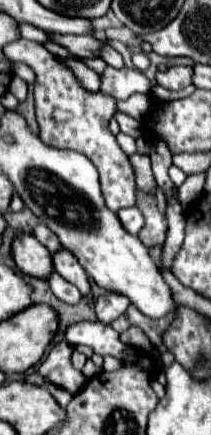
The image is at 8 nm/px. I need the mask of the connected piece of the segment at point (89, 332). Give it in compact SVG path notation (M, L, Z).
M78 321L68 325L66 329L66 341L70 345L90 345L94 353L98 355L114 355L122 357L122 351L126 345L120 343L118 333L112 327L104 327L102 323L92 321Z

